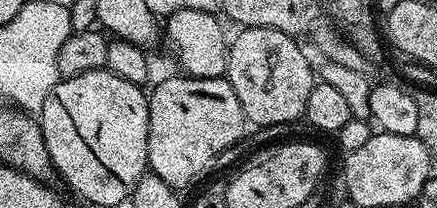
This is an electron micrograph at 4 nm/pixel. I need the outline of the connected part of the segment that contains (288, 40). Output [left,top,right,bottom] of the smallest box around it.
[225,28,315,129]

